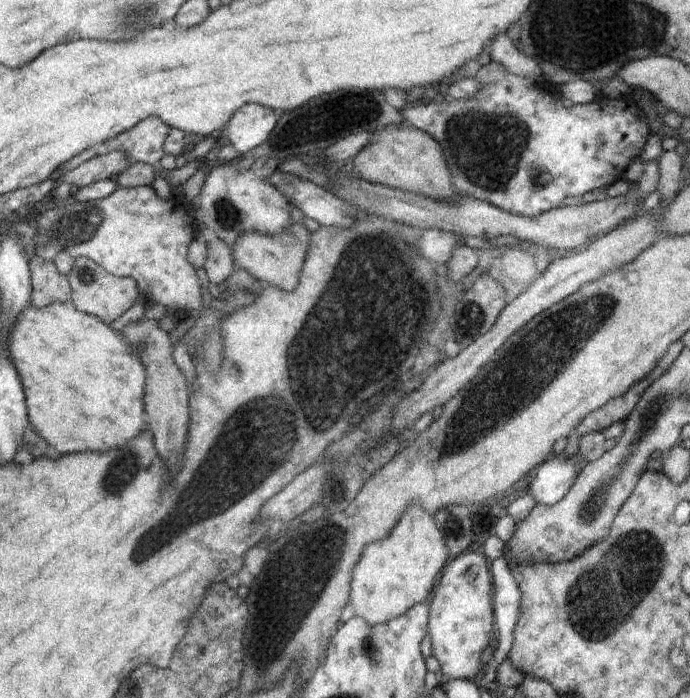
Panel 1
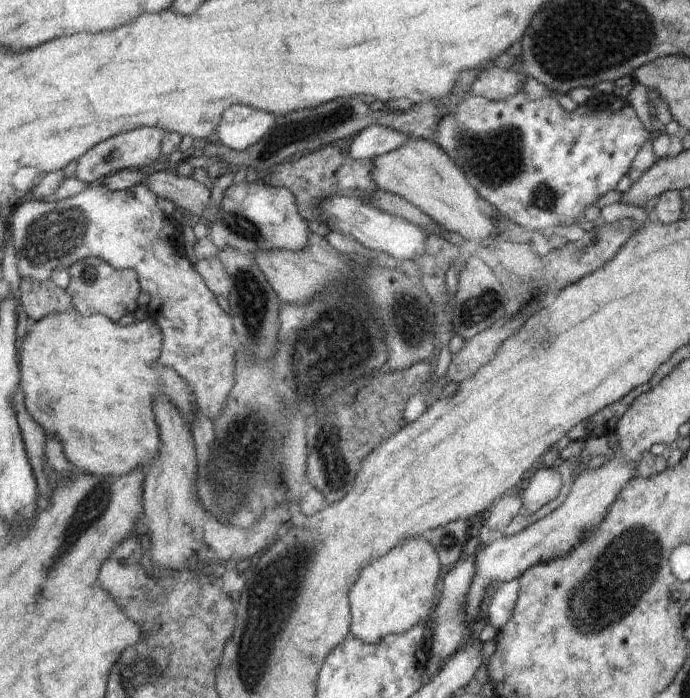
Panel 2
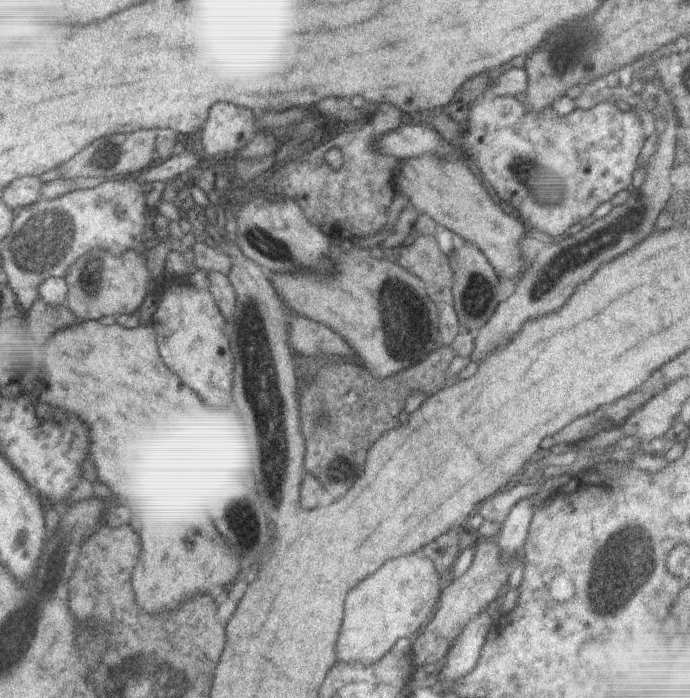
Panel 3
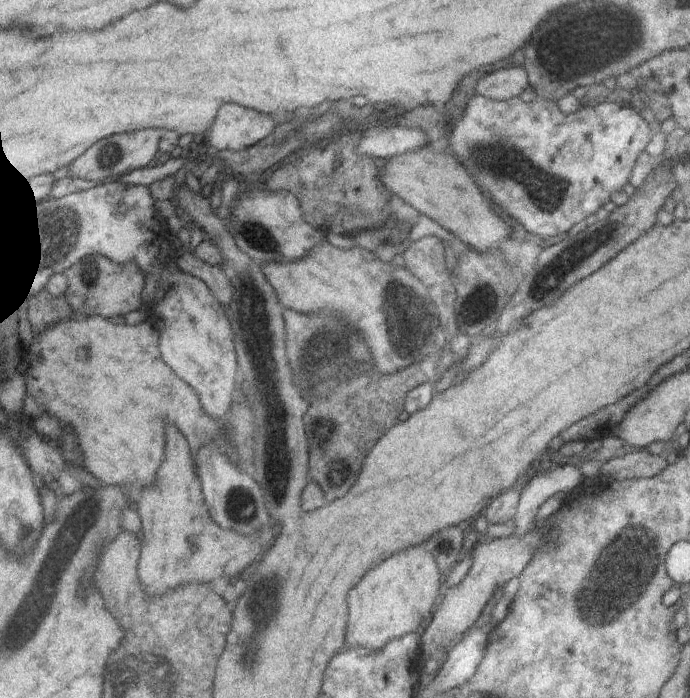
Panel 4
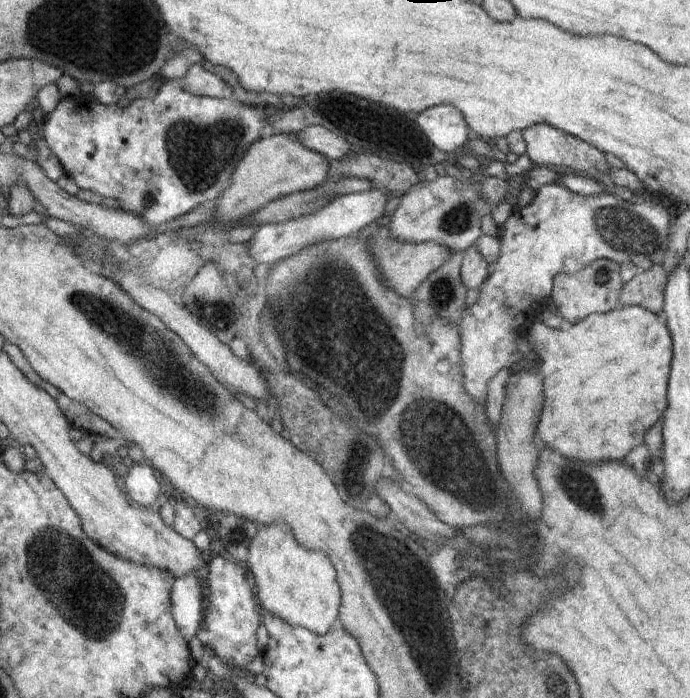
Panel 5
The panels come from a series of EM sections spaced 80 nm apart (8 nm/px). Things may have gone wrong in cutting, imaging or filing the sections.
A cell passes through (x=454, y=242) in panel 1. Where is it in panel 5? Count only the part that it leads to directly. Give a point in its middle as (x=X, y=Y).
(x=347, y=214)

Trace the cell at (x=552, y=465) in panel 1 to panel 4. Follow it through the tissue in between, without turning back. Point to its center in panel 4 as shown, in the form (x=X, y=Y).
(x=543, y=485)

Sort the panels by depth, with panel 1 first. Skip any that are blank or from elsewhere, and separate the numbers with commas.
1, 5, 2, 4, 3

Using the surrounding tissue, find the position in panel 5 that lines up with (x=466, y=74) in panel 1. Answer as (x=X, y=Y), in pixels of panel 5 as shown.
(x=223, y=74)

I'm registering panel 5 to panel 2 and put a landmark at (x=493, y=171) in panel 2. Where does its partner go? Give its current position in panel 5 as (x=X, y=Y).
(x=196, y=171)

